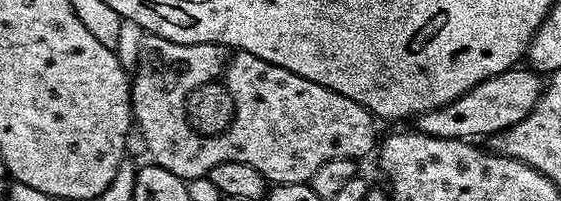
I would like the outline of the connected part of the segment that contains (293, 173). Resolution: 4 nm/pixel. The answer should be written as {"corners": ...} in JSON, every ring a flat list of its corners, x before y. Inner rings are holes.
{"corners":[[149,34,148,36,142,38,145,39,142,40,141,47,139,47,137,50,137,71,134,69,131,74,131,89,133,91,133,122,135,123,136,129,137,126,139,129,141,129,141,138,143,141,145,141,145,146,147,149,149,149,150,156,153,157,150,158,152,165,167,168,167,172,171,172,175,176,179,176,180,178,184,178,186,180,190,178,204,178,211,172,211,168,215,168,215,164,238,162,239,164,251,164,251,168,255,168,255,172,259,172,262,176,264,176,265,181,270,184,295,184,296,182,308,183,309,178,311,176,315,176,315,172,319,172,319,168,323,168,323,164,327,164,336,158,356,158,358,160,364,160,364,158,367,157,372,150,374,153,375,147,378,145,379,134,377,138,376,126,378,123,375,121,374,115,370,114,368,108,359,105,355,100,351,100,339,92,323,88,319,84,315,84,311,80,307,80,303,76,299,76,287,68,279,68,275,64,271,64,267,60,263,60,259,56,255,56,246,50,232,50,227,46,217,46,214,42,204,42,203,44,179,44,178,42,172,42,166,38,161,38,158,36,158,34]]}

